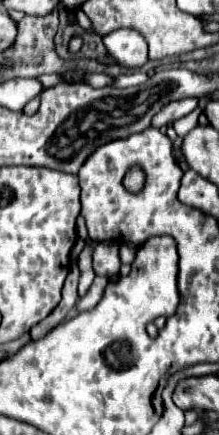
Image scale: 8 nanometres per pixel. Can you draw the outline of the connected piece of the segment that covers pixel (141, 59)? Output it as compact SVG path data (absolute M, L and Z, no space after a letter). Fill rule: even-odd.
M113 30L103 36L103 44L107 52L125 68L141 68L147 62L147 42L137 30Z

